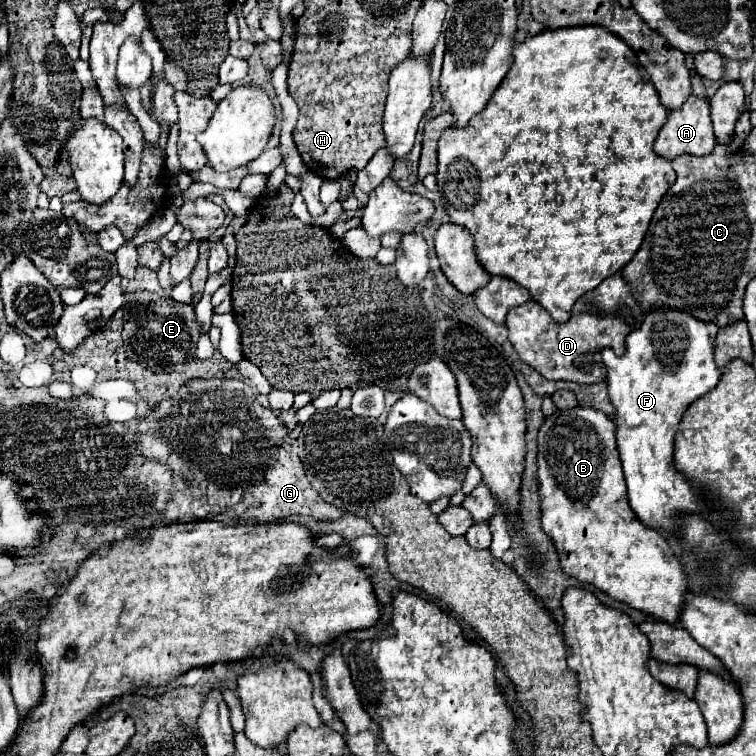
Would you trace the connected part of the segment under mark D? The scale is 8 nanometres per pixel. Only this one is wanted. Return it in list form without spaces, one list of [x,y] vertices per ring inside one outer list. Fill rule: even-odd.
[[[620,273],[604,279],[590,293],[590,303],[596,305],[596,311],[582,315],[572,313],[568,323],[552,321],[550,313],[536,301],[528,301],[522,307],[510,309],[506,327],[520,359],[550,381],[574,381],[586,385],[606,381],[602,349],[612,349],[616,355],[624,353],[626,335],[640,327],[644,311],[632,295],[632,287],[622,279]]]

